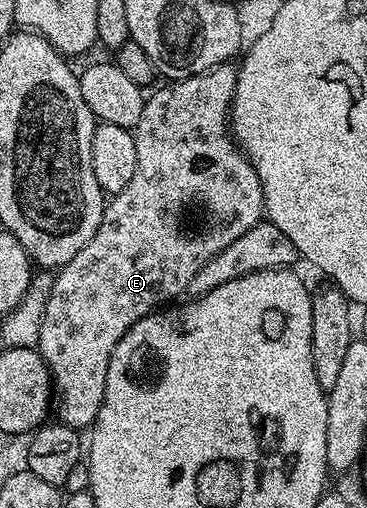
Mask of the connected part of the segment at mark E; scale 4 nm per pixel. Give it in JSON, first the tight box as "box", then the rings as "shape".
{"box":[37,64,265,431],"shape":[[[234,64],[218,65],[204,73],[198,73],[192,77],[186,77],[180,81],[163,83],[155,94],[148,96],[143,103],[141,119],[137,119],[135,128],[135,146],[137,147],[137,168],[133,171],[133,179],[129,179],[129,184],[121,192],[114,194],[104,204],[103,218],[89,243],[69,259],[69,263],[54,274],[51,290],[45,303],[45,311],[41,319],[39,328],[39,344],[37,346],[39,354],[45,359],[45,363],[51,372],[54,392],[57,394],[58,420],[64,425],[71,426],[76,431],[86,430],[97,419],[97,411],[101,411],[101,403],[105,399],[105,375],[109,375],[109,359],[113,347],[117,347],[119,340],[145,315],[156,312],[160,307],[166,306],[175,296],[186,294],[189,279],[217,255],[217,251],[225,251],[233,239],[238,239],[240,235],[245,235],[249,227],[253,227],[258,221],[264,220],[265,210],[263,207],[263,192],[259,176],[251,165],[251,161],[243,154],[243,150],[233,140],[233,134],[229,128],[229,118],[231,115],[231,104],[235,98],[235,88],[239,70]]]}

